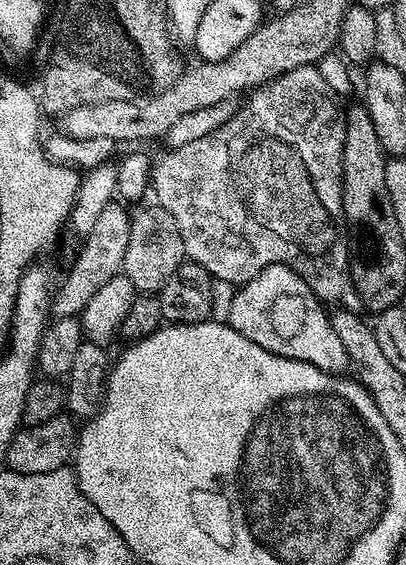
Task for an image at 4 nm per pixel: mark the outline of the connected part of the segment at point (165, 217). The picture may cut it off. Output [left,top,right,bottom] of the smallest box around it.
[122,203,184,294]

